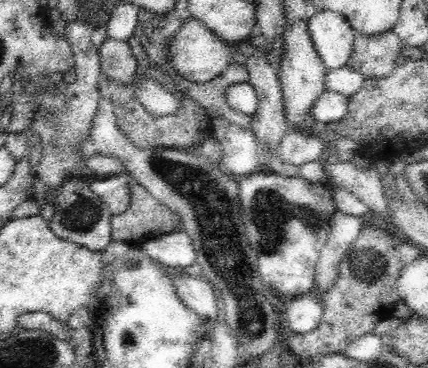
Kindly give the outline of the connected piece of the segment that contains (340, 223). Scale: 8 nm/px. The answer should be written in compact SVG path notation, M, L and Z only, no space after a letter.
M336 212L330 222L327 242L315 266L314 291L322 296L334 286L342 258L349 252L363 227L363 218Z

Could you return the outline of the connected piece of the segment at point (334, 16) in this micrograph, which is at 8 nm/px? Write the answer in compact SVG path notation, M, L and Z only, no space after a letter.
M320 10L307 20L307 25L327 70L333 71L346 65L356 34L346 17L333 10Z

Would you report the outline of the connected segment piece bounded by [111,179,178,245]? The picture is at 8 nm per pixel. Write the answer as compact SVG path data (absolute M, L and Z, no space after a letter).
M132 179L132 202L124 214L114 215L112 239L124 243L140 244L168 234L176 228L177 217L170 208L155 200L140 184Z

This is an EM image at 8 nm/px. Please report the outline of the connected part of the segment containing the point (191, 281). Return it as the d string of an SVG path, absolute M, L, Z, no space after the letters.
M188 273L173 278L178 298L192 312L205 320L215 321L221 317L221 305L216 303L212 285L203 277L192 277Z

